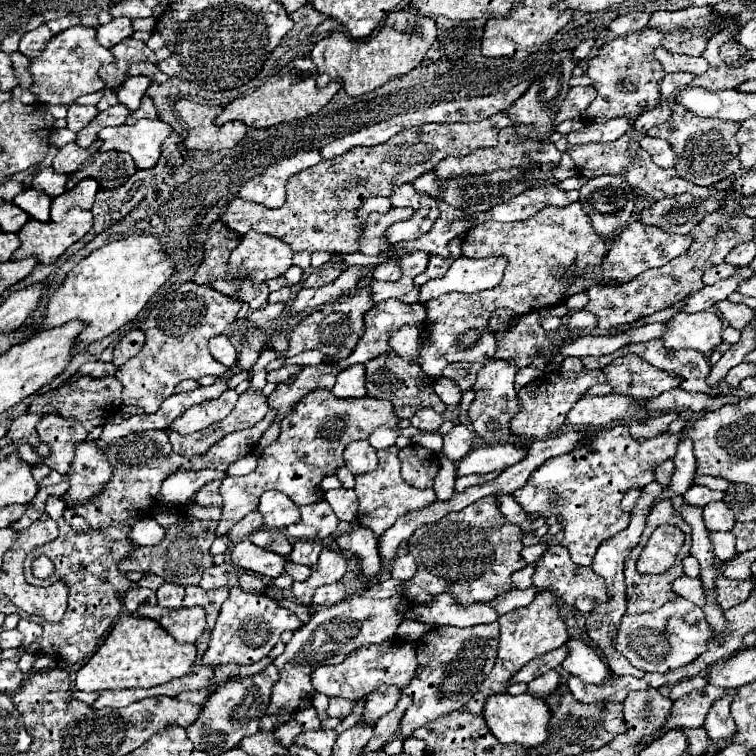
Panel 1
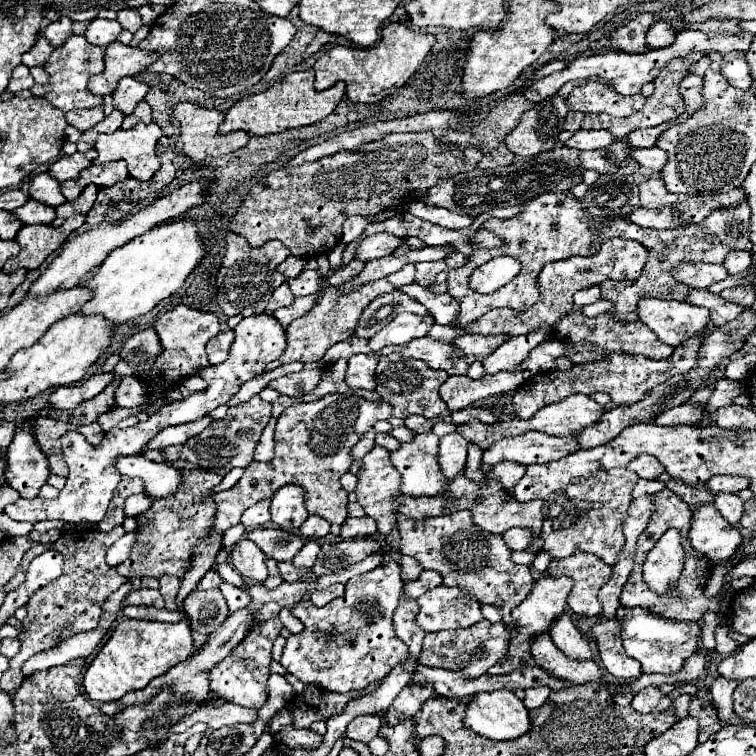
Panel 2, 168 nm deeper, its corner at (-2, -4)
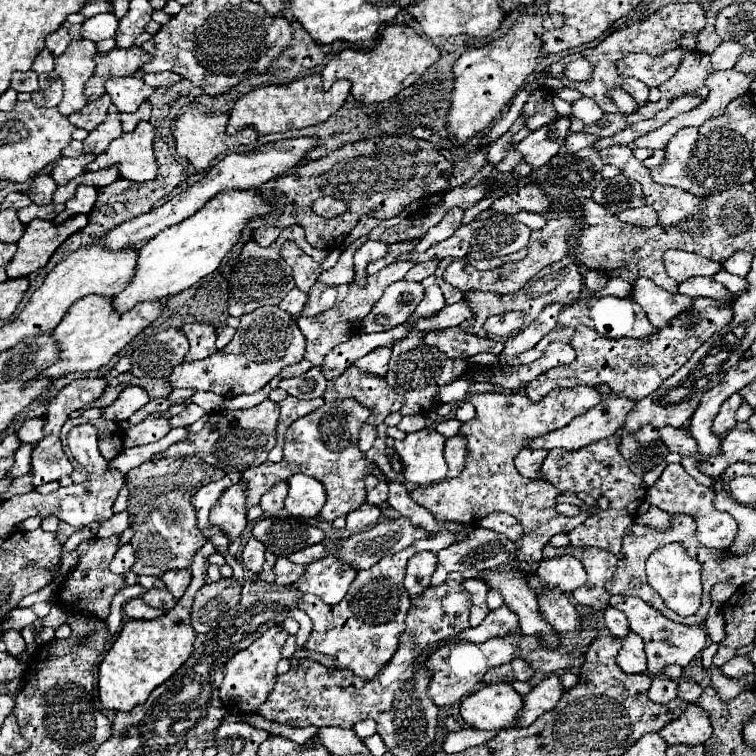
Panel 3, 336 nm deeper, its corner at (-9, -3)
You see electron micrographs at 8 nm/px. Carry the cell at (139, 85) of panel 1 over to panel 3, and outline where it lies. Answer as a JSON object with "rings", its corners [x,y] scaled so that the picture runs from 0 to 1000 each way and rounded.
{"rings":[[[177,99],[159,102],[159,104],[143,104],[138,115],[148,136],[161,149],[177,149],[185,142],[185,136],[190,136],[204,123],[204,115],[196,115],[188,107],[188,102],[177,102]]]}

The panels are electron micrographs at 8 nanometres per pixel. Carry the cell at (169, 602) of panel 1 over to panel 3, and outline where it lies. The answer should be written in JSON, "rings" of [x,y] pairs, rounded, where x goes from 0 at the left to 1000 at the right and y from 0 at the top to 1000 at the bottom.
{"rings":[[[225,753],[225,755],[214,758],[212,766],[220,771],[220,779],[233,792],[238,792],[241,784],[246,782],[246,776],[251,774],[251,753]]]}

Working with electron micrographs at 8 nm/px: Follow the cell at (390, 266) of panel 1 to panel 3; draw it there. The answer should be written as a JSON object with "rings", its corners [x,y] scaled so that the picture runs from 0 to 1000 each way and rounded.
{"rings":[[[574,343],[574,345],[550,348],[550,351],[537,361],[537,369],[540,369],[540,372],[558,372],[558,369],[563,369],[563,366],[574,364],[577,353],[579,353],[579,345],[577,345],[577,343]]]}

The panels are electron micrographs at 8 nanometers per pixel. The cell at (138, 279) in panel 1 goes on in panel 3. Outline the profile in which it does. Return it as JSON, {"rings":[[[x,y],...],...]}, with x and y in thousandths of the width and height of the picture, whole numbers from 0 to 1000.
{"rings":[[[299,250],[288,255],[254,287],[217,303],[183,332],[180,366],[151,393],[151,406],[172,411],[180,401],[204,396],[217,398],[220,393],[254,380],[259,372],[288,356],[296,337],[315,321],[328,292],[357,282],[362,282],[362,274],[347,263],[341,250]]]}

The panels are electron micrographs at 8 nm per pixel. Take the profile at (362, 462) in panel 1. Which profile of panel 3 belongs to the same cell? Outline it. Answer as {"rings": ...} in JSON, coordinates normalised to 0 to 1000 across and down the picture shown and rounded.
{"rings":[[[481,560],[481,562],[479,562],[479,567],[476,567],[476,583],[474,583],[476,597],[481,597],[481,599],[484,599],[484,597],[492,591],[495,581],[497,581],[497,567],[495,567],[492,562]]]}

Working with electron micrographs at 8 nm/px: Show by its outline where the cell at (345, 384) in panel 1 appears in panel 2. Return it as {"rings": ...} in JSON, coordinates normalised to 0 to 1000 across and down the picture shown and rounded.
{"rings":[[[472,468],[462,476],[459,497],[456,505],[462,513],[470,516],[493,516],[496,513],[496,484],[499,484],[499,471],[483,471]]]}

